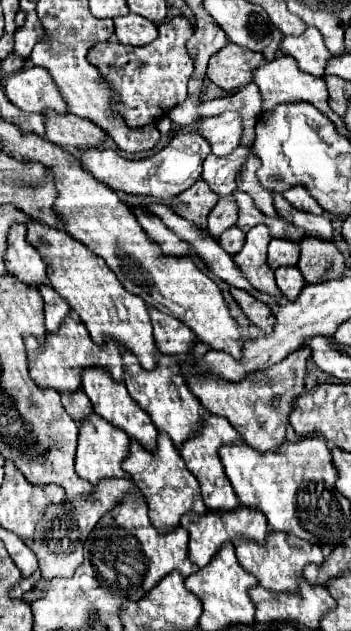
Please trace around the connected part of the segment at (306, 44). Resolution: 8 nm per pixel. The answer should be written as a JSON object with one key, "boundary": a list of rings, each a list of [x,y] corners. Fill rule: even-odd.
{"boundary":[[[308,27],[298,37],[282,37],[280,51],[284,55],[290,55],[296,59],[298,67],[306,73],[312,73],[316,77],[322,77],[326,61],[330,59],[330,53],[324,45],[324,39],[316,27]]]}

